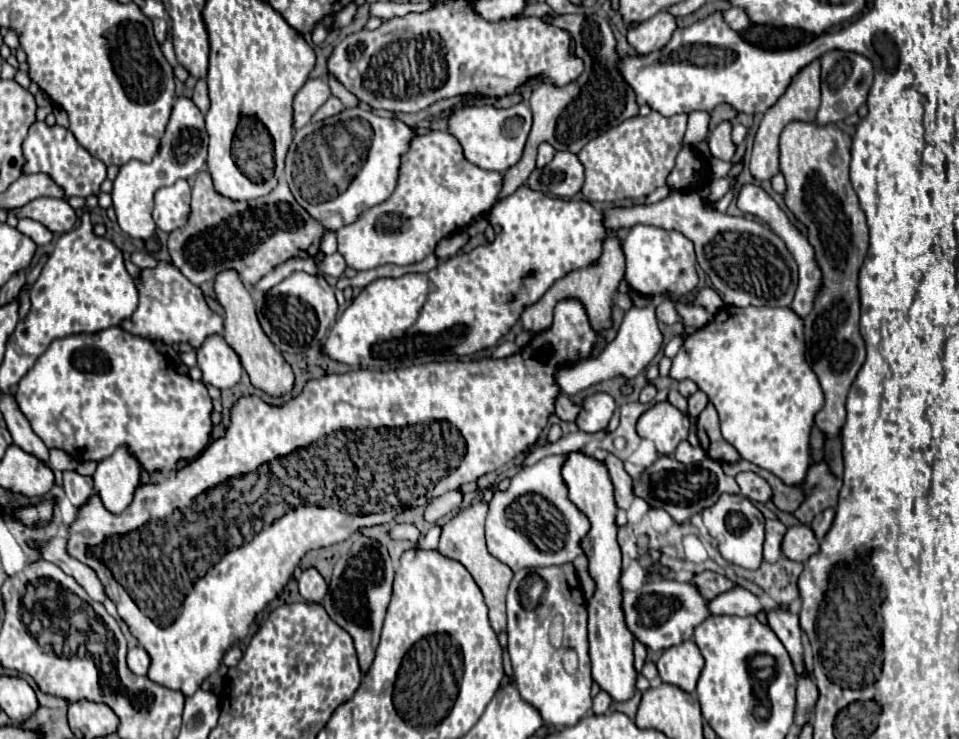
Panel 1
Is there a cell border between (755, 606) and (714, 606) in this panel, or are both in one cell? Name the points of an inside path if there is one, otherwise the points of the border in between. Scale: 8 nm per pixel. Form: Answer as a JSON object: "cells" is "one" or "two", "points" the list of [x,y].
{"cells":"one","points":[[735,598]]}

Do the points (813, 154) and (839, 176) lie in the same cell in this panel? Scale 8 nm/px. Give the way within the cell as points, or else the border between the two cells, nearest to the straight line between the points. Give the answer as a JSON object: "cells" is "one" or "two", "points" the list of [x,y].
{"cells":"one","points":[[821,161]]}

